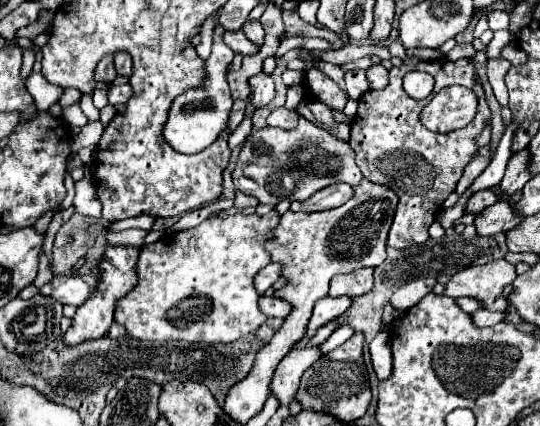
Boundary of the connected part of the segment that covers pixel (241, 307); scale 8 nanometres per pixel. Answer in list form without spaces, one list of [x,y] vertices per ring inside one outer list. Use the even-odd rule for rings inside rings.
[[[271,209],[267,215],[245,215],[245,213],[235,213],[235,215],[229,215],[229,217],[209,217],[205,219],[201,225],[197,227],[191,227],[191,229],[185,229],[185,231],[167,231],[157,243],[141,249],[141,255],[139,255],[139,261],[137,261],[137,287],[133,287],[127,295],[123,295],[119,301],[117,301],[117,307],[115,307],[115,321],[117,323],[123,323],[127,327],[127,333],[139,341],[167,341],[167,339],[181,339],[181,341],[205,341],[205,343],[231,343],[231,341],[237,341],[249,333],[255,333],[265,321],[267,317],[263,315],[263,311],[259,309],[259,293],[255,289],[255,275],[267,267],[271,261],[269,261],[269,251],[265,251],[265,243],[269,239],[273,239],[273,229],[277,227],[277,221],[279,221],[279,213],[275,209]]]

